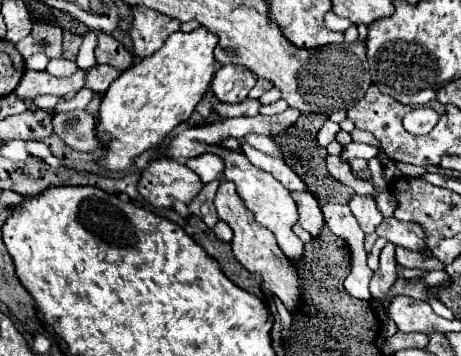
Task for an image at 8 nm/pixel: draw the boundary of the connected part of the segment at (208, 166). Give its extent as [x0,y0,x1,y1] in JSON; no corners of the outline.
[184,153,224,183]

